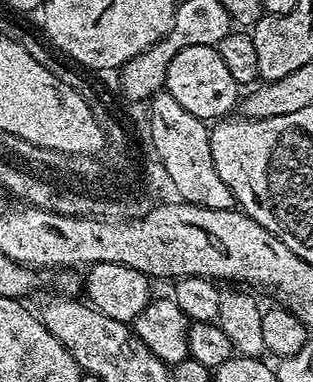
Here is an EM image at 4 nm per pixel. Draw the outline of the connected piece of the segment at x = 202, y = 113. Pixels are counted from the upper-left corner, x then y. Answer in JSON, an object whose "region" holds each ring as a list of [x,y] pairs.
{"region":[[[188,45],[180,49],[176,57],[172,57],[172,65],[168,65],[164,90],[172,97],[176,97],[176,101],[180,101],[180,105],[184,105],[188,113],[207,121],[218,121],[229,116],[231,114],[229,111],[233,107],[235,110],[240,103],[239,83],[224,66],[224,60],[221,59],[217,47],[208,45]]]}

